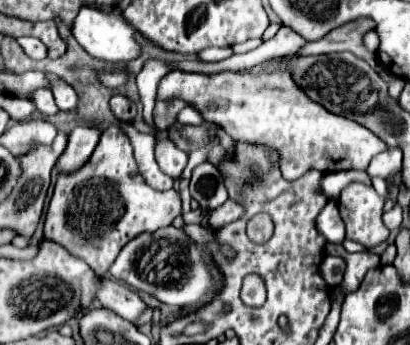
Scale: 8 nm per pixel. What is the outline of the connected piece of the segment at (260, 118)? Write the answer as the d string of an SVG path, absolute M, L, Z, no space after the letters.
M293 55L279 57L277 59L279 67L275 67L269 73L257 73L257 75L255 73L239 73L239 71L187 73L187 71L173 69L161 79L159 89L157 89L157 99L181 99L181 101L189 103L191 107L195 107L205 121L217 123L231 139L245 141L245 143L257 143L257 145L269 145L269 147L277 149L281 153L281 173L289 181L301 177L307 169L321 169L323 173L327 173L327 159L333 161L331 171L347 171L347 169L365 171L369 161L377 153L385 151L387 145L383 141L377 141L377 135L373 135L363 125L359 125L347 117L329 113L319 103L309 99L293 79L291 67L287 65L291 59L293 59Z

